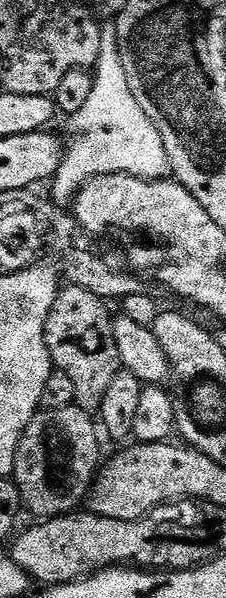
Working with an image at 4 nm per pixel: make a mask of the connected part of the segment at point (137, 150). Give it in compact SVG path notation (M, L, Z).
M103 34L102 52L96 64L92 97L88 97L84 109L80 109L78 115L69 116L68 123L74 136L71 137L70 143L68 139L65 144L62 164L52 180L52 186L54 186L52 199L55 204L69 204L86 182L96 175L135 175L137 179L165 179L171 174L168 153L164 149L164 141L156 125L150 120L148 113L140 109L136 97L132 97L128 89L128 73L124 73L117 34Z

